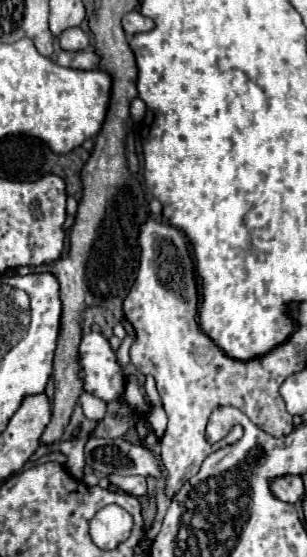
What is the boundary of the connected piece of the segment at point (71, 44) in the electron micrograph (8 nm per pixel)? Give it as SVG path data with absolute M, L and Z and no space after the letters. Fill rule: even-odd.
M68 28L60 36L60 46L68 52L82 52L90 46L90 38L80 28Z

